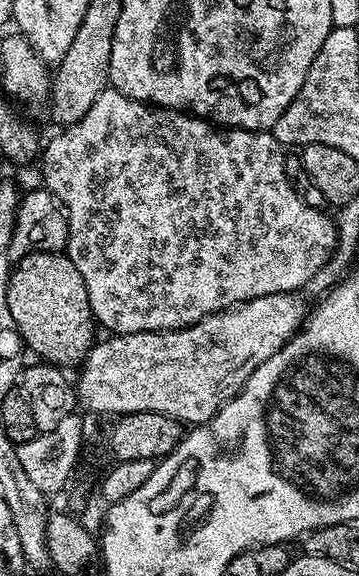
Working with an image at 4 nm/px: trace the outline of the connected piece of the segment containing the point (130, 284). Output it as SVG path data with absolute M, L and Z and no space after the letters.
M108 88L101 92L101 96L97 96L97 100L93 100L93 108L89 108L89 112L85 112L85 116L81 116L81 120L77 120L77 124L72 126L64 126L58 131L60 134L52 140L51 143L44 145L41 150L41 163L43 162L43 182L42 185L51 191L51 197L55 199L58 205L62 206L67 216L67 248L66 255L69 260L73 260L73 264L77 268L77 272L81 272L81 280L85 280L85 288L89 292L89 300L91 301L91 314L95 317L96 323L100 327L103 326L112 335L117 334L136 334L137 332L153 332L154 330L180 330L186 326L192 326L195 322L209 317L211 314L219 314L222 310L229 310L233 306L238 306L240 302L248 302L249 300L257 300L261 296L273 296L274 294L289 294L292 292L302 291L303 285L326 264L332 260L336 253L336 219L331 214L327 215L326 209L315 209L302 199L298 189L295 189L285 174L285 164L279 166L279 156L284 153L284 147L279 145L279 141L275 139L274 133L266 130L237 130L234 128L220 129L218 125L212 124L206 118L197 118L194 114L186 113L182 110L168 110L161 106L148 104L146 102L138 102L129 96L125 96L120 90Z

